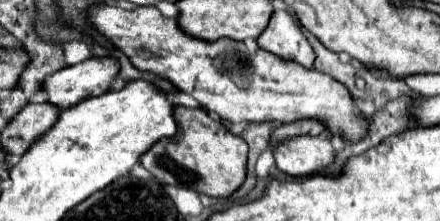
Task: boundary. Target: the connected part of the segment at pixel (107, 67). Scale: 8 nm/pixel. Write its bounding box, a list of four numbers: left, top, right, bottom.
[43,58,117,110]

